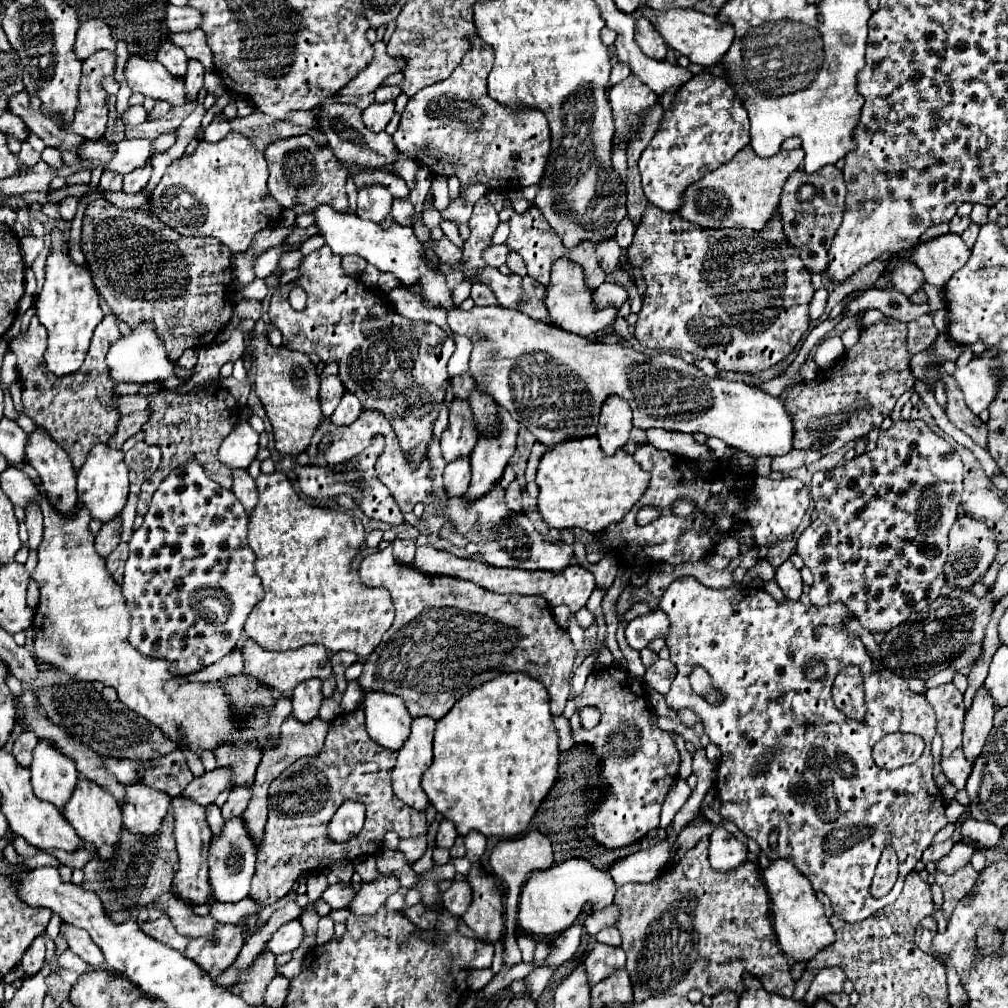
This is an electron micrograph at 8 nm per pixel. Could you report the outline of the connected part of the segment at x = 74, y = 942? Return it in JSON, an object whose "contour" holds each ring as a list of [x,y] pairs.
{"contour":[[[65,923],[61,929],[63,929],[67,945],[73,953],[77,953],[87,965],[91,965],[95,969],[105,967],[105,957],[103,957],[101,949],[91,941],[91,937],[89,937],[89,933],[85,933],[85,929],[77,929],[77,927],[65,925]]]}

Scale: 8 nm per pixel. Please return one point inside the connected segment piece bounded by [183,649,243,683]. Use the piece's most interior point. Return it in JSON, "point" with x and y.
{"point":[231,664]}

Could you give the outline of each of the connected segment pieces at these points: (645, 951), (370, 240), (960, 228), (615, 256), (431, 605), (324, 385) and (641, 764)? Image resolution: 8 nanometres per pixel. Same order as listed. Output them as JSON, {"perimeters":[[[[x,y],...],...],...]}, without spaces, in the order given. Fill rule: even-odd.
{"perimeters":[[[[703,837],[693,849],[689,849],[681,861],[677,861],[671,867],[665,867],[663,873],[659,877],[655,877],[651,883],[637,883],[637,885],[621,885],[617,887],[613,905],[619,909],[619,917],[615,927],[621,933],[621,949],[627,953],[627,965],[625,969],[629,971],[631,977],[631,985],[633,985],[633,993],[635,993],[635,1001],[643,1001],[647,997],[659,997],[659,995],[681,995],[685,997],[691,989],[699,989],[703,995],[713,995],[719,993],[719,989],[733,989],[735,993],[741,993],[743,989],[743,975],[751,973],[753,977],[757,977],[763,987],[767,991],[775,991],[783,997],[791,997],[795,991],[795,979],[791,977],[791,961],[785,953],[781,953],[777,939],[773,937],[773,925],[769,921],[769,895],[765,893],[765,885],[761,885],[761,873],[751,865],[751,861],[745,861],[745,865],[741,865],[737,871],[733,873],[717,873],[715,869],[711,869],[709,859],[707,859],[707,847],[709,847],[709,837]]],[[[317,205],[313,209],[313,217],[315,217],[315,227],[319,229],[319,235],[325,239],[325,243],[331,247],[335,255],[359,255],[367,263],[375,265],[379,271],[389,271],[397,275],[399,281],[405,285],[419,281],[423,287],[421,297],[429,305],[441,305],[445,309],[453,307],[451,291],[445,287],[445,277],[441,275],[439,269],[435,269],[427,261],[423,245],[417,241],[411,227],[403,227],[397,223],[389,227],[381,227],[381,225],[375,225],[373,221],[361,219],[357,213],[339,213],[329,205]]],[[[955,215],[951,221],[949,221],[949,231],[951,233],[957,233],[957,235],[961,235],[967,227],[969,227],[969,223],[971,223],[971,219],[969,217],[959,217],[959,215]]],[[[611,237],[611,239],[603,239],[595,245],[597,249],[597,257],[599,257],[599,265],[605,269],[605,273],[609,275],[617,265],[621,265],[621,247],[617,245],[617,241]]],[[[391,541],[387,549],[367,555],[359,567],[359,577],[367,587],[383,587],[391,593],[395,605],[395,621],[385,633],[381,645],[365,659],[359,683],[363,689],[395,693],[405,701],[411,717],[429,715],[441,719],[457,699],[471,689],[499,677],[509,671],[529,671],[531,677],[541,681],[551,697],[551,713],[561,715],[569,699],[569,679],[573,673],[575,651],[569,635],[561,629],[551,613],[549,603],[539,595],[497,595],[471,581],[427,575],[411,565],[401,565],[391,553]]],[[[327,375],[321,379],[321,389],[319,389],[319,405],[321,413],[325,417],[333,415],[333,409],[337,407],[337,401],[341,399],[341,393],[345,391],[341,379],[337,375]]],[[[595,669],[587,677],[585,689],[577,697],[577,705],[583,707],[583,703],[593,703],[601,713],[601,721],[593,729],[585,729],[579,723],[581,707],[577,707],[571,717],[575,743],[591,745],[595,749],[603,763],[603,783],[611,789],[609,795],[595,805],[589,821],[589,833],[607,849],[639,841],[651,829],[659,827],[661,803],[679,771],[679,751],[671,735],[657,727],[657,717],[645,703],[647,697],[641,683],[639,677],[633,677],[623,669]]]]}

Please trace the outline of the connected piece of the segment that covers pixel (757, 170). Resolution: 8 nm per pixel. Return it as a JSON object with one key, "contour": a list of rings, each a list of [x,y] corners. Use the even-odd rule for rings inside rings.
{"contour":[[[745,145],[729,163],[689,185],[683,193],[683,205],[677,209],[677,213],[681,219],[697,223],[699,227],[743,227],[759,231],[775,213],[781,187],[789,173],[799,169],[803,155],[803,149],[781,149],[777,155],[761,159],[753,153],[749,145]]]}

